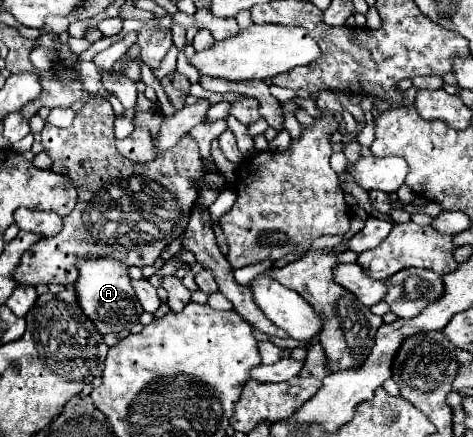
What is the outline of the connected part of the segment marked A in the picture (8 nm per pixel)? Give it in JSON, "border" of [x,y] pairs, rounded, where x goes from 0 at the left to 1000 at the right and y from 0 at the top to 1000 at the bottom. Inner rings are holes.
{"border":[[[209,588],[209,593],[188,593],[188,597],[167,597],[163,611],[167,611],[167,638],[159,648],[163,684],[167,684],[180,721],[201,739],[201,748],[214,767],[273,757],[281,744],[294,739],[302,707],[281,670],[277,634],[273,634],[268,606],[260,597]]]}

